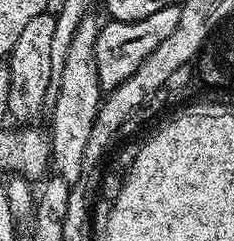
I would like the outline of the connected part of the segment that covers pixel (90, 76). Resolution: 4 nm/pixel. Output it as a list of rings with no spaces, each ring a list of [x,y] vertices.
[[[96,16],[84,18],[79,22],[79,28],[71,38],[67,60],[63,62],[63,76],[61,81],[56,83],[55,97],[51,102],[51,110],[53,106],[53,128],[51,127],[50,135],[51,166],[59,177],[70,184],[77,182],[83,172],[83,155],[87,153],[87,139],[91,136],[91,124],[95,124],[95,116],[103,97],[99,72],[95,64],[95,44],[102,25],[102,19],[99,20]]]

